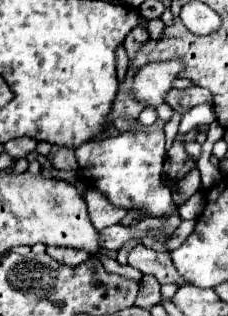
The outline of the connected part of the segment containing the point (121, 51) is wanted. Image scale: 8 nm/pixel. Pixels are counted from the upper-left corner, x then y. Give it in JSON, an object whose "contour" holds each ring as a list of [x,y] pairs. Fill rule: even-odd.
{"contour":[[[124,45],[118,46],[116,50],[116,66],[117,78],[119,82],[123,82],[125,80],[128,62],[129,60]]]}

